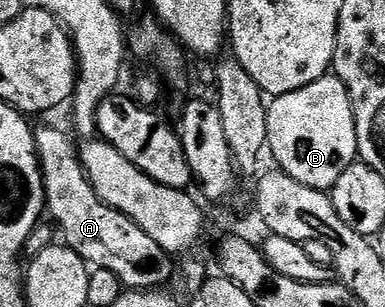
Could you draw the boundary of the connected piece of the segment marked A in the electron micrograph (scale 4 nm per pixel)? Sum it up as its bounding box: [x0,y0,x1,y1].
[34,128,172,290]

